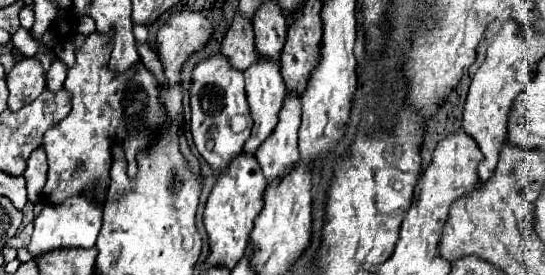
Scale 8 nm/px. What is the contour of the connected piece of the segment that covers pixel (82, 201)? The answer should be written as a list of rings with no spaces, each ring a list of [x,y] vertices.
[[[72,195],[62,203],[52,203],[52,205],[44,205],[44,209],[38,213],[38,217],[34,219],[34,233],[32,233],[32,241],[28,245],[28,251],[32,257],[38,257],[42,253],[48,251],[56,251],[56,249],[64,249],[64,247],[94,247],[96,237],[100,233],[102,227],[102,203],[82,195]]]

